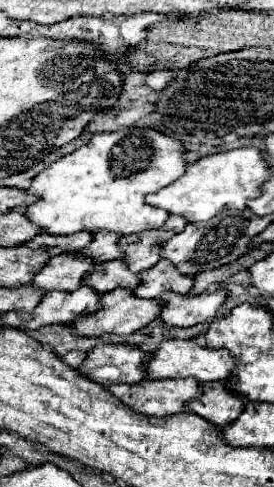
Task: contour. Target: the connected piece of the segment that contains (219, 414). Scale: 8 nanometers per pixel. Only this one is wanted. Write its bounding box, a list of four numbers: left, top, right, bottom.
[185,381,245,427]

